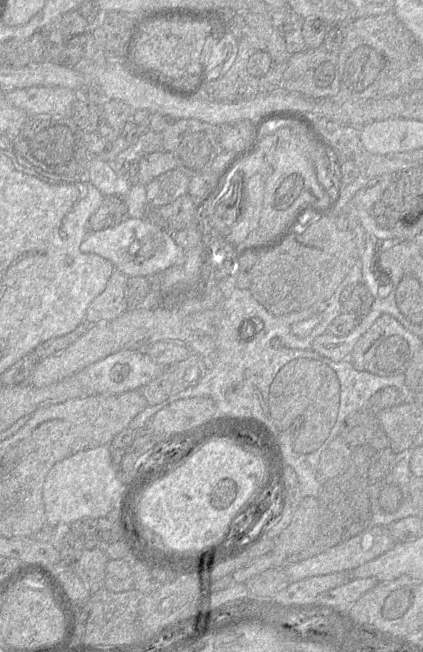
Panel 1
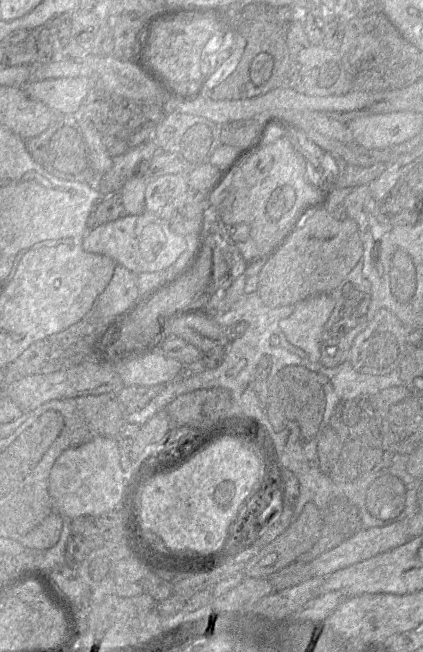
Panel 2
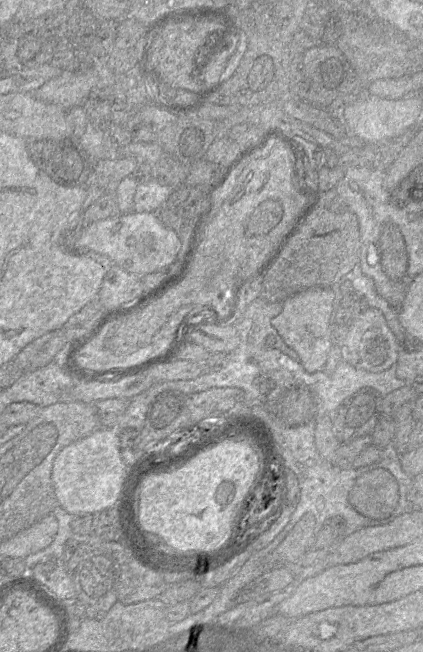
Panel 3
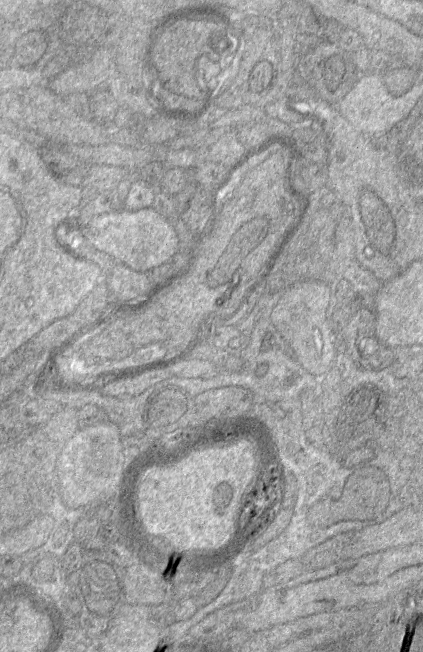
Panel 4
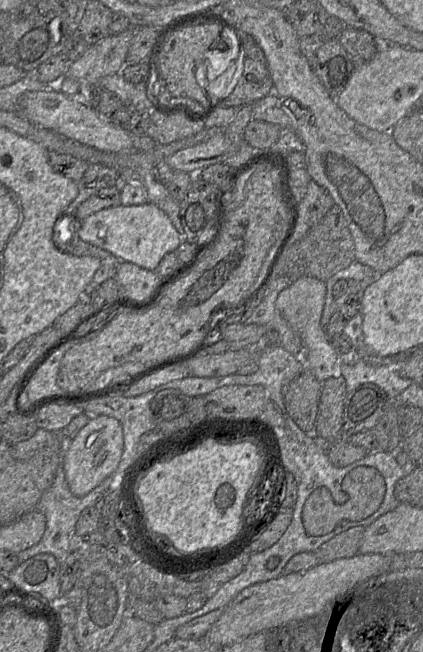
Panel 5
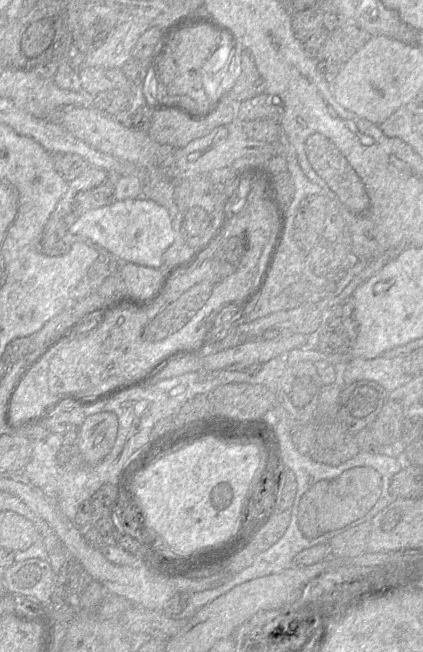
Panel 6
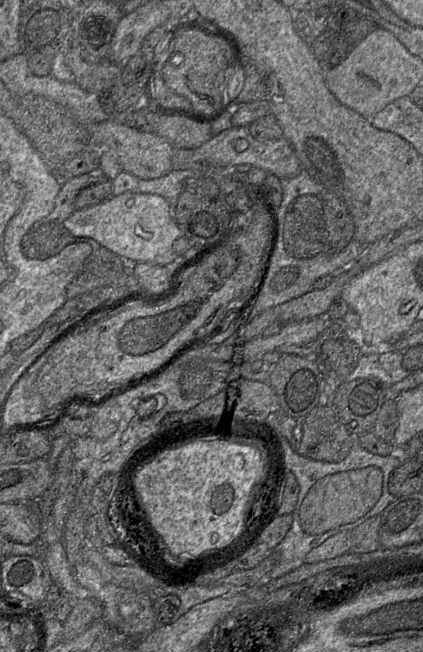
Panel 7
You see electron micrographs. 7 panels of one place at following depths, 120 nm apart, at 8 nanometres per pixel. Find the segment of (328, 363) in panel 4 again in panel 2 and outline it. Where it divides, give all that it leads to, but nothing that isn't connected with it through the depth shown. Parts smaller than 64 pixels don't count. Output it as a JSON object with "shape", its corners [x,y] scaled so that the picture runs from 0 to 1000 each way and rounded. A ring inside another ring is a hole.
{"shape":[[[783,449],[749,451],[697,466],[690,480],[660,494],[676,520],[721,538],[735,555],[757,557],[768,495],[787,471]]]}

